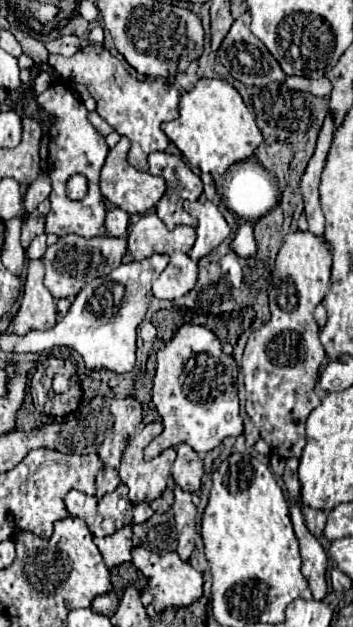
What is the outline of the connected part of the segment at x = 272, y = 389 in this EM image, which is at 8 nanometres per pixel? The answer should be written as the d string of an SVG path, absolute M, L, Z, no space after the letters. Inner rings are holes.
M300 229L284 237L276 255L274 287L270 291L272 319L250 335L242 357L246 413L280 459L300 457L306 445L304 423L310 411L320 405L314 385L326 353L318 339L318 325L312 313L328 291L330 265L330 243L324 237Z

